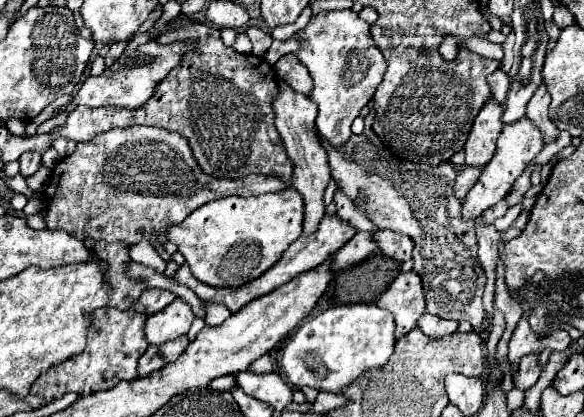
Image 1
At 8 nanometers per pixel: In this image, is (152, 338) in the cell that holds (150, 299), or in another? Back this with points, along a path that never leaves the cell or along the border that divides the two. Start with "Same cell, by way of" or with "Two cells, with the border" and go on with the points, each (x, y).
Two cells, with the border (148, 317), (170, 306), (176, 297)

